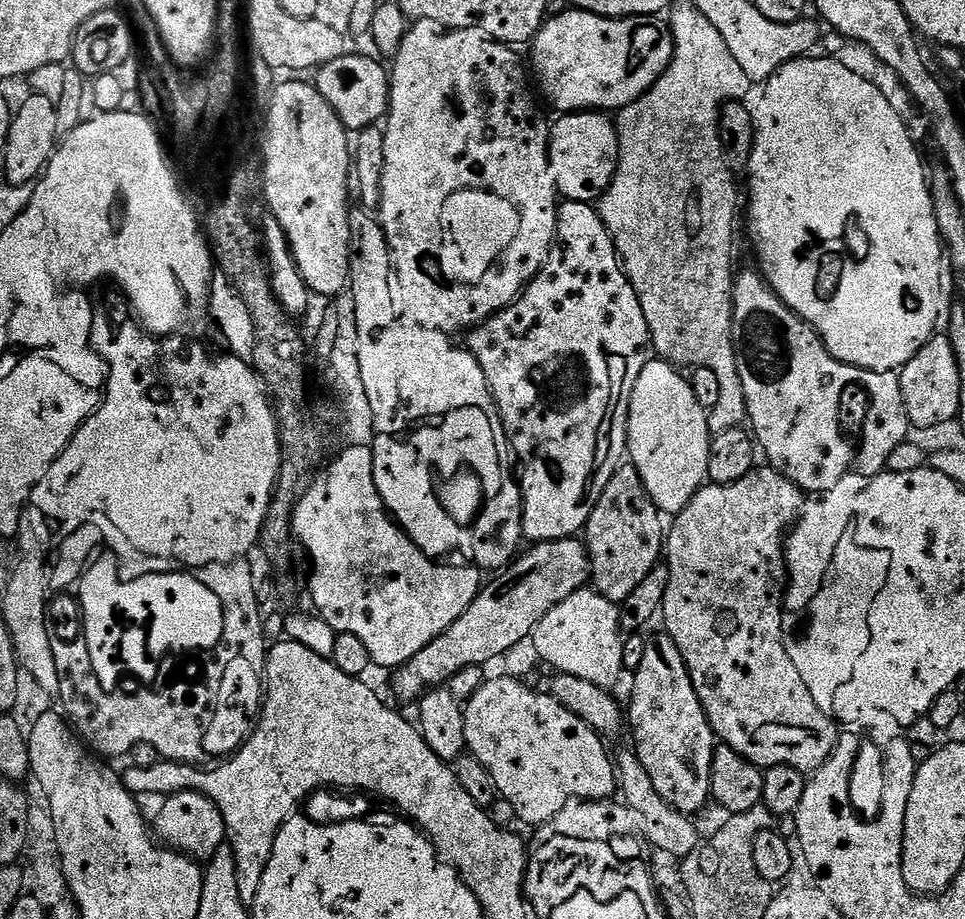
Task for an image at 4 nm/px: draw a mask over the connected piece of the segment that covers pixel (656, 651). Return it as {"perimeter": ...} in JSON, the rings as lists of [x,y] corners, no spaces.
{"perimeter":[[[660,634],[657,640],[649,639],[644,646],[642,662],[634,669],[636,693],[632,696],[632,705],[627,705],[626,720],[630,725],[630,736],[636,739],[634,751],[640,765],[650,774],[654,790],[672,808],[685,814],[697,814],[710,804],[712,795],[712,759],[718,747],[718,737],[712,731],[708,715],[704,713],[702,702],[692,685],[686,662],[678,646],[666,634]]]}

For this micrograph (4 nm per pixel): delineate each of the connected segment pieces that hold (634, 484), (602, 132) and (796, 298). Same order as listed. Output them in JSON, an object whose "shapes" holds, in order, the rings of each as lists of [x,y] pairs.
{"shapes":[[[[631,462],[621,463],[586,525],[590,580],[595,591],[607,600],[627,602],[630,594],[661,563],[666,548],[666,520],[664,524],[663,519],[638,470]]],[[[580,111],[575,114],[564,114],[560,121],[553,123],[548,138],[548,167],[552,179],[556,182],[556,191],[564,200],[577,200],[583,204],[599,201],[616,173],[620,161],[620,139],[611,115],[603,111]]],[[[817,54],[803,55],[781,66],[763,85],[764,113],[755,117],[756,137],[752,143],[752,155],[746,161],[748,167],[748,232],[760,259],[759,271],[772,285],[791,312],[812,325],[820,335],[820,341],[836,360],[853,364],[871,372],[896,372],[937,335],[940,324],[940,283],[946,276],[946,249],[940,238],[938,218],[934,214],[930,176],[924,172],[924,160],[908,133],[896,108],[884,97],[876,84],[847,68],[840,60],[827,60]]]]}

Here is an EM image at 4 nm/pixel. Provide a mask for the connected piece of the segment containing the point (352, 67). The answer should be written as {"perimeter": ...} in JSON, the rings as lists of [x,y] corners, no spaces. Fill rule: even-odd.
{"perimeter":[[[346,52],[317,69],[315,76],[317,90],[330,102],[347,131],[364,131],[377,125],[387,115],[391,103],[390,74],[385,65],[383,67],[372,57]]]}

